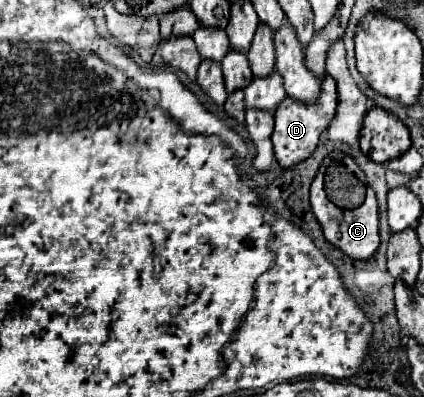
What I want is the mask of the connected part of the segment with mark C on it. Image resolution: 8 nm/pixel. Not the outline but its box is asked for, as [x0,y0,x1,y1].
[311,170,379,260]

